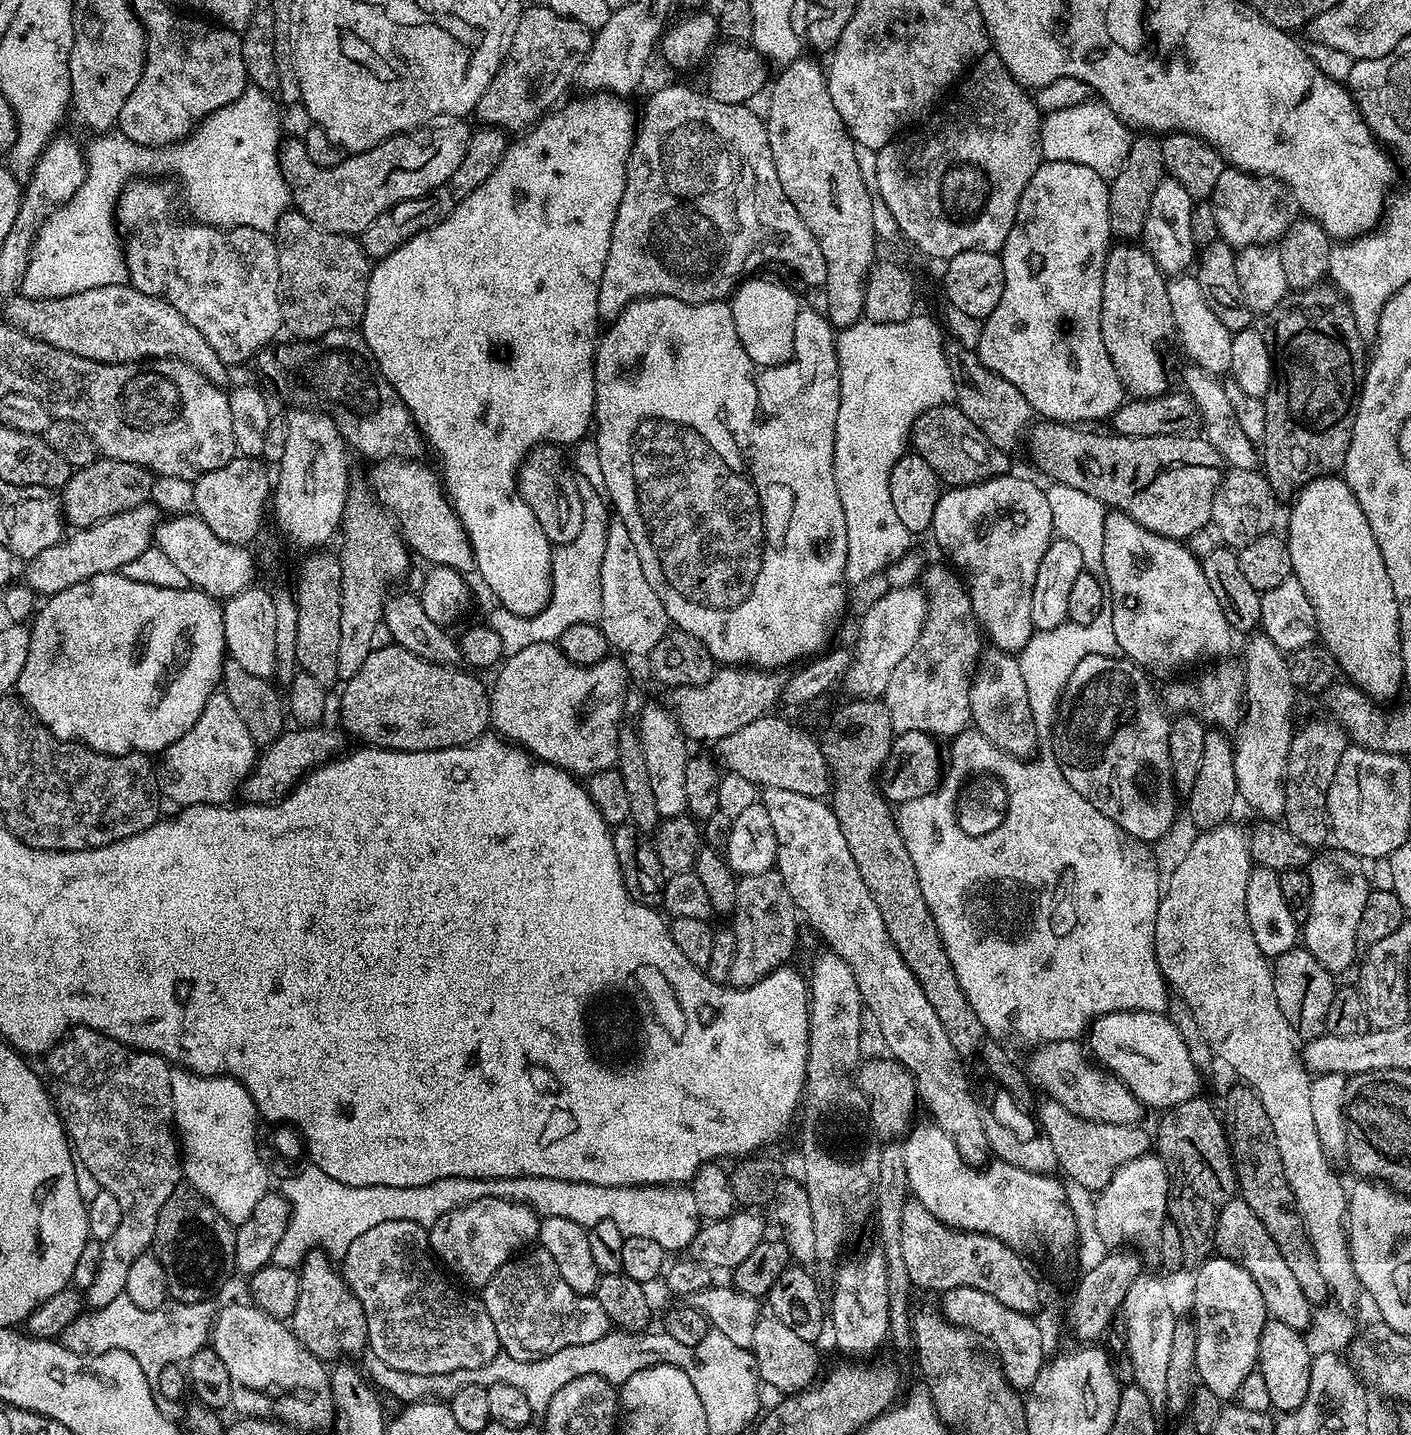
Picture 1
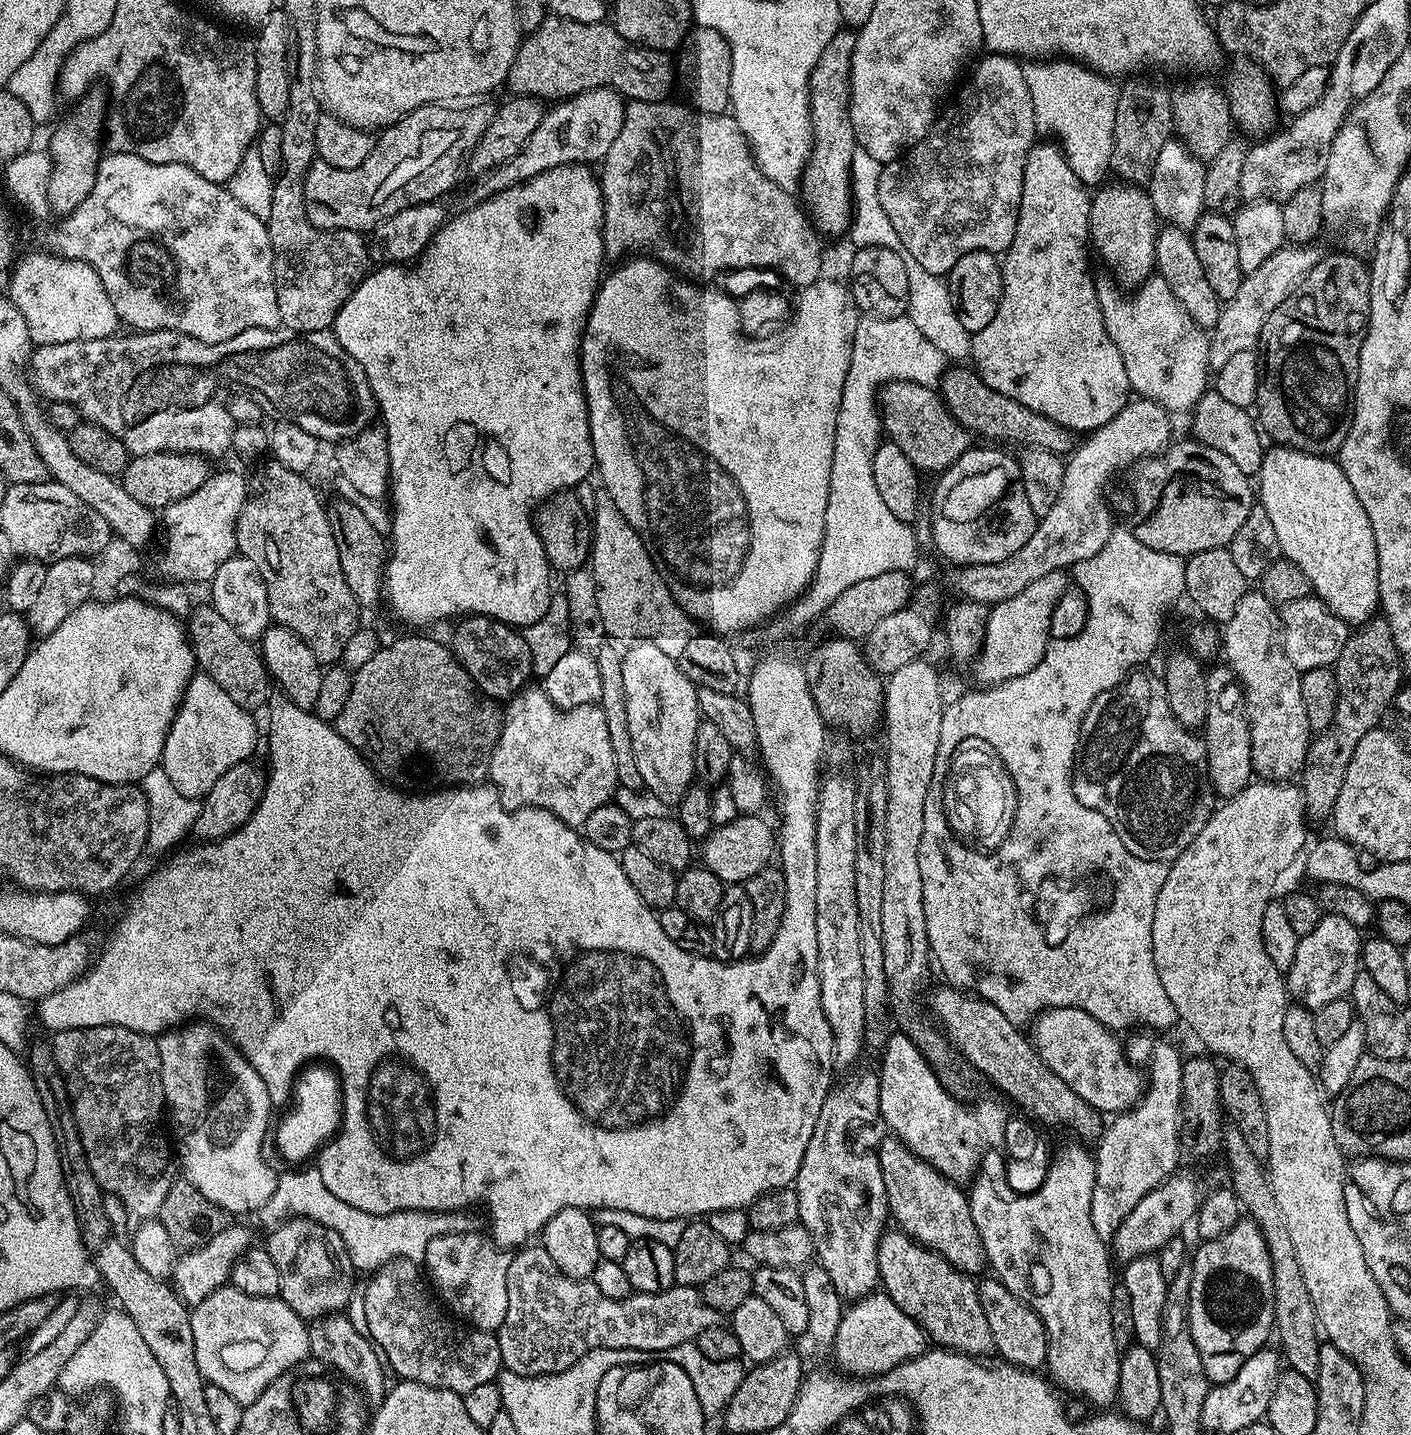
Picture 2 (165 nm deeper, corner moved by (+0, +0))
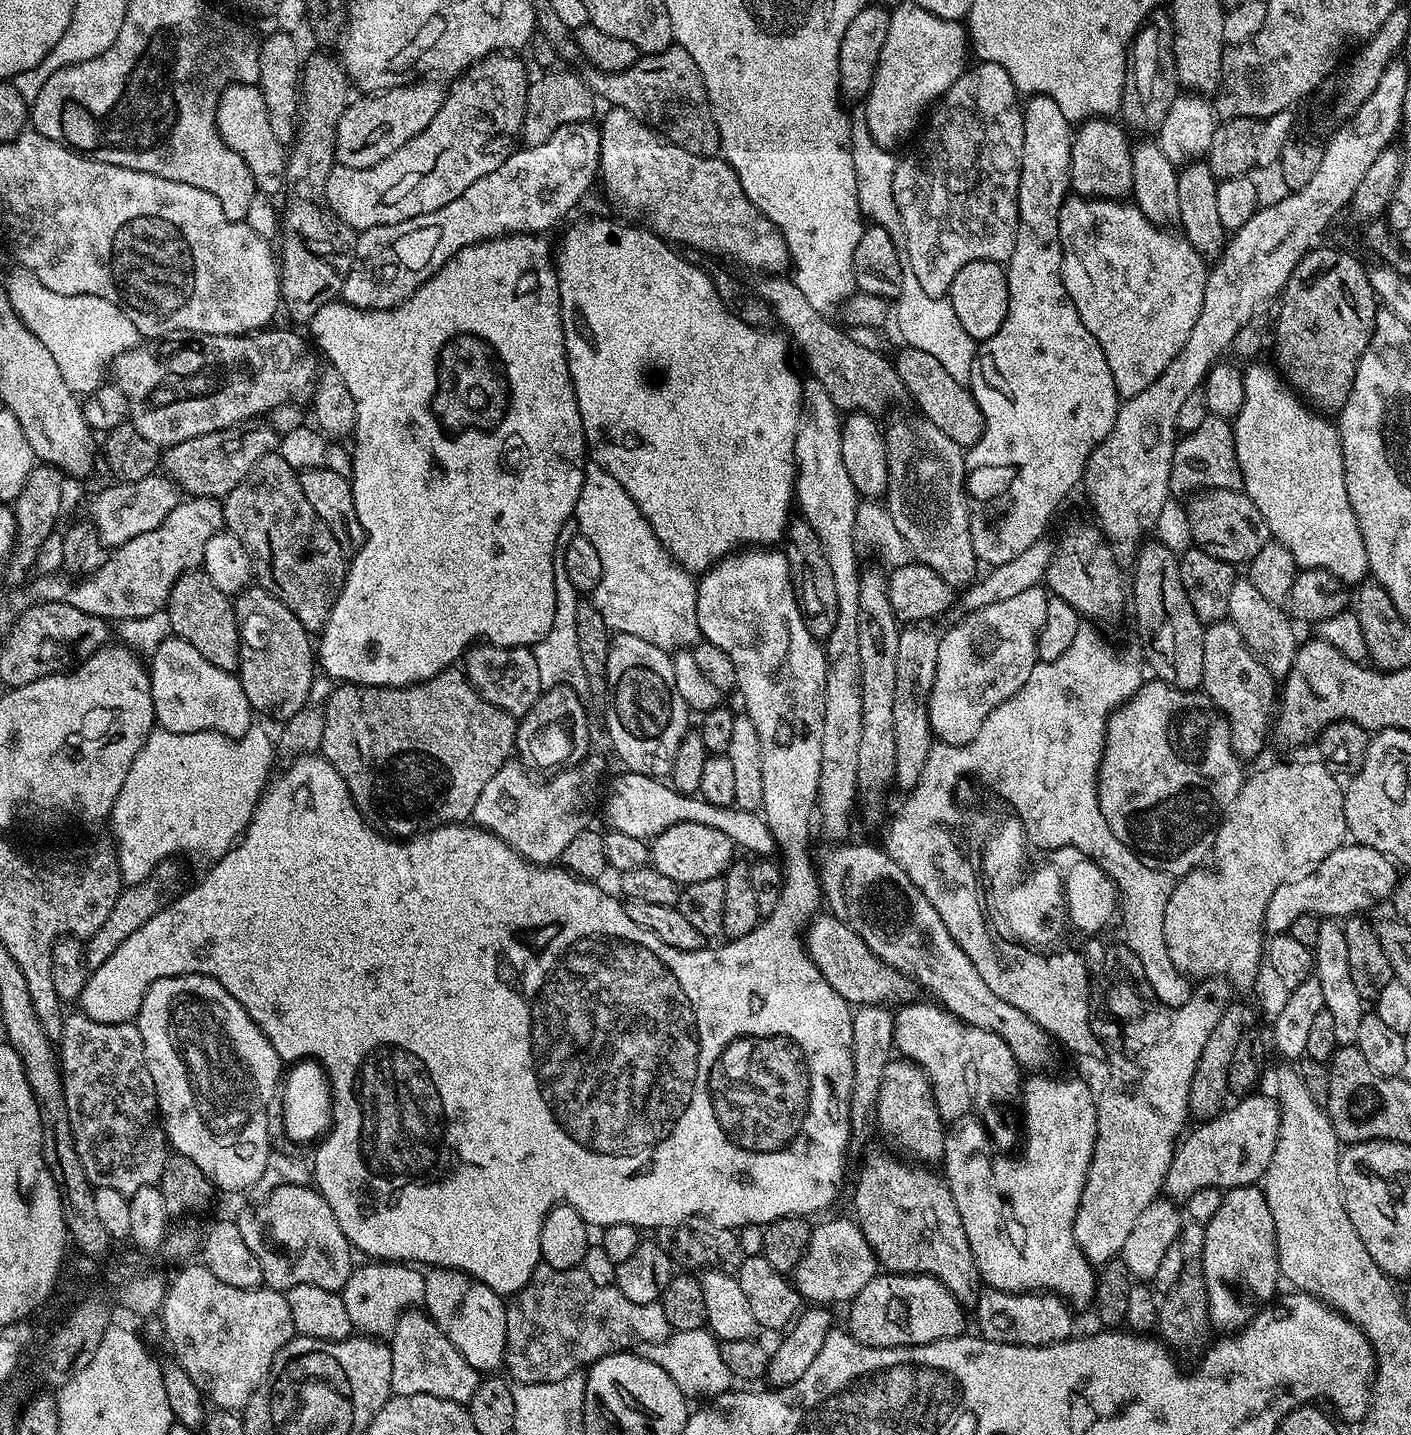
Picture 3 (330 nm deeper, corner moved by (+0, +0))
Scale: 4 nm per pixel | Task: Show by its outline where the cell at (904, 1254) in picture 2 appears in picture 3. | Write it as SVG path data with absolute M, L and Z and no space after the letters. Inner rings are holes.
M891 1151L888 1152L865 1154L864 1161L860 1164L860 1173L856 1176L856 1189L852 1192L852 1208L856 1211L854 1219L859 1224L866 1242L870 1242L877 1265L884 1272L897 1272L907 1276L933 1276L942 1282L942 1286L946 1286L946 1290L950 1290L950 1294L954 1294L954 1298L964 1309L975 1309L982 1291L980 1271L974 1262L966 1230L962 1230L962 1218L958 1214L958 1206L954 1206L948 1181L931 1167L919 1162L909 1162Z

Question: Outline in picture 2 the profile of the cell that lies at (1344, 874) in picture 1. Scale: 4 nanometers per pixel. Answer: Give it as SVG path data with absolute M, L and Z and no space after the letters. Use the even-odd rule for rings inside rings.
M1321 915L1318 926L1300 937L1298 954L1294 954L1294 962L1286 970L1286 988L1291 999L1313 1010L1326 1006L1326 1002L1345 999L1352 991L1354 978L1362 970L1361 947L1361 929L1355 928L1344 916Z

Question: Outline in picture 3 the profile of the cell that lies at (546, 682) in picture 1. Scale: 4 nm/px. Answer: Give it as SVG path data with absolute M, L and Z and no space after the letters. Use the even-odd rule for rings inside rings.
M519 762L506 763L498 770L498 774L494 774L494 778L490 778L490 782L486 782L482 794L478 794L478 802L474 802L474 810L470 817L471 823L502 838L502 842L509 844L519 856L532 864L555 865L563 857L566 846L570 846L572 839L589 827L588 811L598 804L596 783L600 780L599 774L576 771L580 770L560 770L553 775L556 777L549 784L535 784L528 777L530 772L525 765Z

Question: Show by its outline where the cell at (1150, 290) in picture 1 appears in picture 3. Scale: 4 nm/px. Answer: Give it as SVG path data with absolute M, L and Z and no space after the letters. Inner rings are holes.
M1093 118L1083 121L1072 133L1070 146L1070 188L1077 196L1094 200L1124 200L1132 191L1134 166L1129 133L1112 118Z

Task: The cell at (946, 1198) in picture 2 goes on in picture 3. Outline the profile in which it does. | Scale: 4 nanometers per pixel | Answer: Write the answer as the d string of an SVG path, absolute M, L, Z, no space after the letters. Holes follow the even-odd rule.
M893 1058L888 1061L886 1070L882 1070L876 1103L876 1128L884 1131L892 1139L891 1147L909 1161L925 1166L936 1166L943 1161L946 1121L940 1117L928 1075L913 1060Z

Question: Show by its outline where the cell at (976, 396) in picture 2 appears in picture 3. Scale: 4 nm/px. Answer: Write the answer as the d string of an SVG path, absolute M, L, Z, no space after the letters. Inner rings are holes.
M907 346L901 347L901 352L894 356L896 373L902 382L906 396L918 406L923 419L929 420L931 424L942 434L954 440L955 444L969 448L979 442L981 434L984 432L984 415L972 396L972 389L967 383L950 378L950 373L938 362L938 358L933 358L931 354L926 354L926 350L918 350Z

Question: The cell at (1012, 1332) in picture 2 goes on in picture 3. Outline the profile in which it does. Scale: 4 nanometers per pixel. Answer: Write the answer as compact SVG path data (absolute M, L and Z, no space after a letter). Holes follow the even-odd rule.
M985 1287L974 1309L979 1335L985 1340L1017 1344L1018 1346L1046 1346L1071 1340L1072 1312L1067 1300L1055 1292L1003 1292Z

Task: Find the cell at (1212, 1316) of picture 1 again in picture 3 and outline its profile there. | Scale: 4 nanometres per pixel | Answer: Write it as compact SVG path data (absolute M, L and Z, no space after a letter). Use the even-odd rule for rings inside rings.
M1247 1184L1241 1188L1230 1188L1223 1193L1221 1205L1214 1216L1204 1224L1204 1273L1206 1274L1206 1294L1208 1295L1208 1318L1213 1329L1220 1334L1228 1334L1239 1330L1252 1319L1253 1309L1248 1309L1248 1304L1236 1293L1232 1284L1240 1284L1244 1275L1249 1272L1256 1276L1260 1284L1268 1292L1276 1288L1276 1280L1281 1279L1278 1250L1276 1249L1276 1235L1274 1234L1274 1218L1270 1218L1270 1206L1264 1197L1263 1187Z

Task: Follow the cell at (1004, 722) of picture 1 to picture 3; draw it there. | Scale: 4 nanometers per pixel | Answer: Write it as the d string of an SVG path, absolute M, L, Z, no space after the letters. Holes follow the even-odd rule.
M923 418L896 420L892 425L887 425L884 428L884 441L888 463L886 507L909 553L919 563L930 566L930 570L937 572L953 589L960 590L972 584L978 576L978 561L970 538L970 497L966 491L965 449Z

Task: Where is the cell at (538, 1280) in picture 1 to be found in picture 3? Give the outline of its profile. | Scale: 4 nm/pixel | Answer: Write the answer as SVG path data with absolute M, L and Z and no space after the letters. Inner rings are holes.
M537 1263L530 1282L526 1282L523 1290L507 1301L506 1307L503 1367L508 1368L507 1375L518 1384L558 1382L570 1374L587 1369L594 1361L609 1356L611 1352L628 1350L646 1342L662 1342L674 1331L672 1323L666 1318L663 1303L630 1302L630 1298L626 1298L626 1294L619 1292L615 1286L594 1286L583 1267L554 1270L554 1266Z

